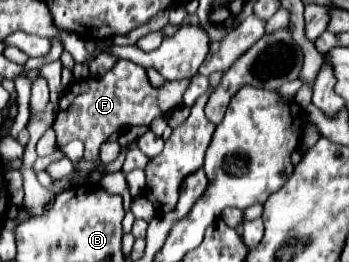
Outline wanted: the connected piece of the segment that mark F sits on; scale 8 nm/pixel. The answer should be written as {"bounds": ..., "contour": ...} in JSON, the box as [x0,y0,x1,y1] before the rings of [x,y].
{"bounds":[55,60,189,160],"contour":[[[117,60],[117,64],[103,78],[71,84],[63,92],[55,118],[57,144],[65,146],[71,140],[81,140],[85,144],[85,160],[97,160],[101,142],[105,142],[119,128],[149,126],[157,116],[165,116],[181,106],[187,84],[189,80],[175,80],[165,82],[163,88],[153,88],[143,66],[133,64],[131,60]]]}

